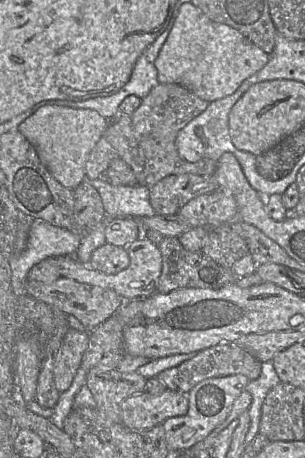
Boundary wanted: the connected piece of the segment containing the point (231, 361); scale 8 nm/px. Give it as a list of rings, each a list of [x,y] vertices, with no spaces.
[[[233,342],[202,350],[180,365],[162,371],[156,378],[163,382],[168,390],[187,394],[195,385],[205,379],[241,374],[245,375],[249,380],[254,380],[260,376],[261,369],[262,363],[258,359],[237,342]]]

